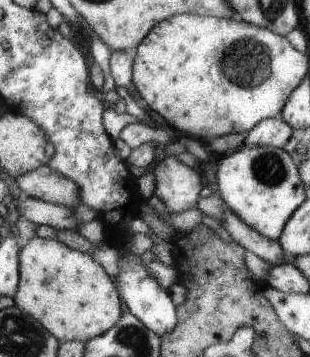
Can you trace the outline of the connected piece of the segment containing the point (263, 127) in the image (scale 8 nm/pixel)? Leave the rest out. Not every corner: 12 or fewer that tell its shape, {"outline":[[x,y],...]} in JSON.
{"outline":[[281,115],[248,133],[246,144],[285,148],[294,131]]}

